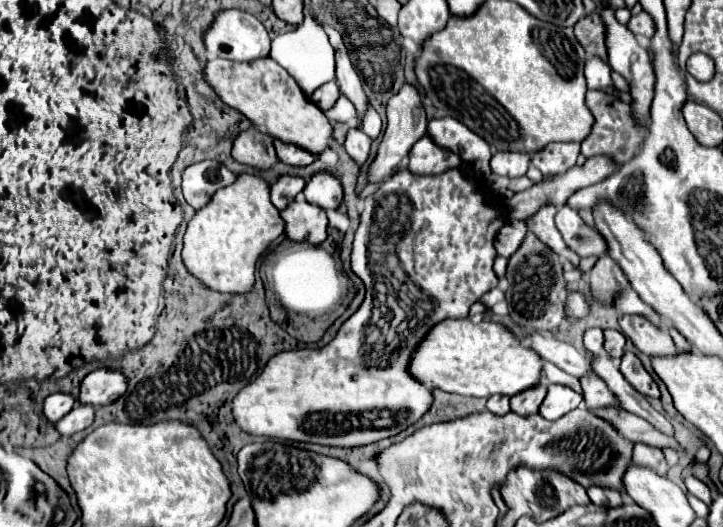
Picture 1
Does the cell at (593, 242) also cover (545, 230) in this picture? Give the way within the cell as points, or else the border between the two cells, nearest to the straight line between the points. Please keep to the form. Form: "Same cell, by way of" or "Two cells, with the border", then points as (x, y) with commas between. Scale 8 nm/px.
Two cells, with the border (557, 209), (555, 215), (556, 228), (558, 228), (563, 236), (564, 242), (581, 258)

